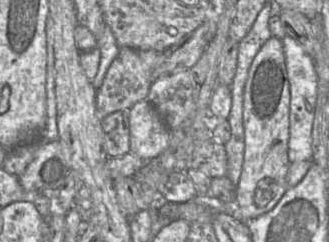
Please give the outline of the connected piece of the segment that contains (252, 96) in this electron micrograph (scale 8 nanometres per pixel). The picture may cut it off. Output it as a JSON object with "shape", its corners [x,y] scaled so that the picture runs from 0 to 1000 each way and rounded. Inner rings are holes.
{"shape":[[[824,149],[772,236],[739,393],[742,657],[714,789],[729,909],[812,880],[872,785],[881,368],[854,161]]]}

